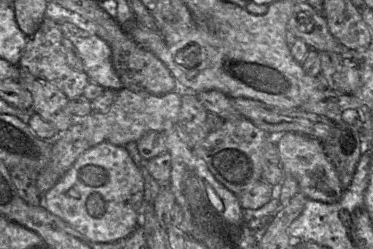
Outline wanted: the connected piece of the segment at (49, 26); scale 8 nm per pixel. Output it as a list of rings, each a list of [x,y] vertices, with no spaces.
[[[45,16],[37,31],[29,37],[18,65],[23,73],[56,85],[70,100],[83,95],[89,78],[84,71],[79,72],[69,66],[62,45],[63,37],[59,25]]]

